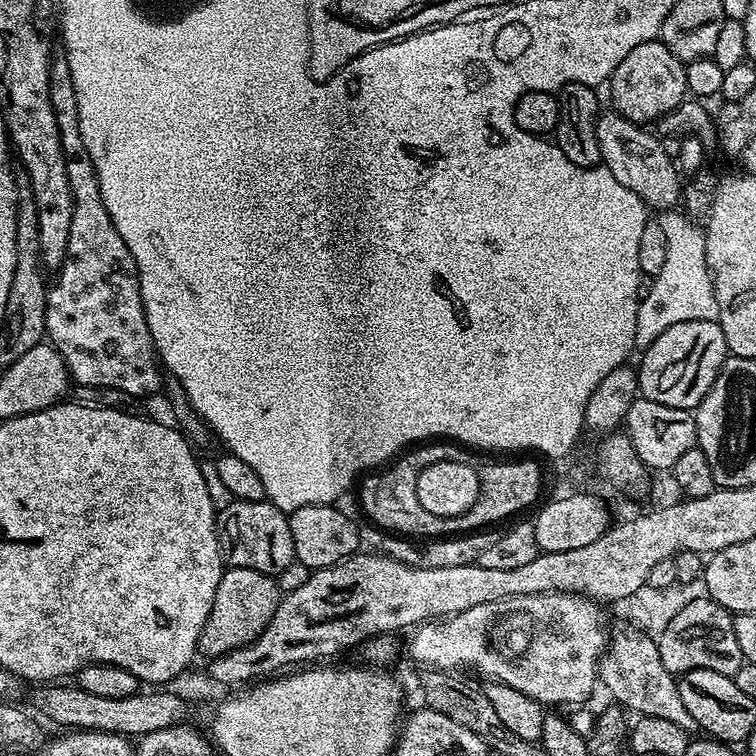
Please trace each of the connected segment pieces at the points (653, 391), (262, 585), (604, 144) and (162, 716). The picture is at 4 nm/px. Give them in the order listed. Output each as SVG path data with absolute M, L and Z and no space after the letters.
M688 321L670 326L640 356L639 395L646 400L662 402L662 406L695 409L711 390L728 355L726 338L717 321Z
M228 568L218 582L214 606L210 606L210 614L202 626L199 655L213 658L254 642L266 630L271 616L278 610L281 597L277 577L267 576L258 570Z
M615 110L601 111L596 118L596 133L603 167L608 168L610 174L614 174L618 182L622 182L622 186L634 190L634 194L638 194L640 201L649 209L675 209L682 200L681 173L673 157L668 156L666 150L662 150L660 136L651 136L648 131L647 127L627 120Z
M60 682L51 686L40 686L36 692L36 704L56 724L69 724L72 730L86 732L113 732L119 736L139 738L154 730L169 728L185 719L186 703L169 690L141 690L130 698L101 698L99 694L90 694L78 686L63 688Z

